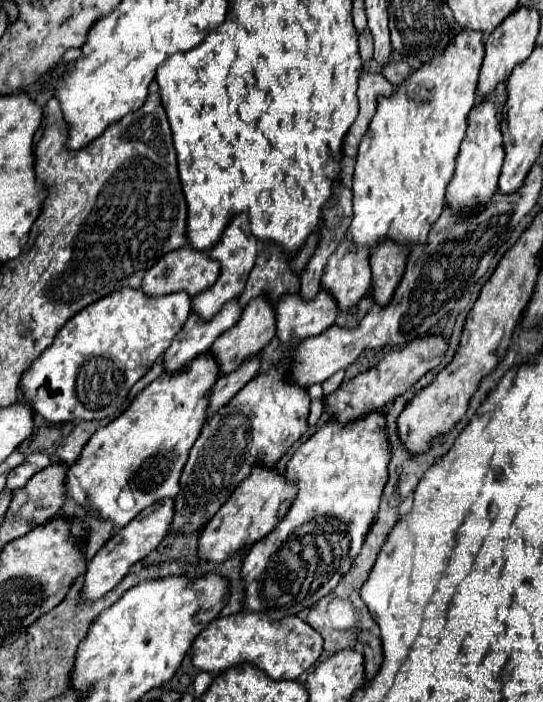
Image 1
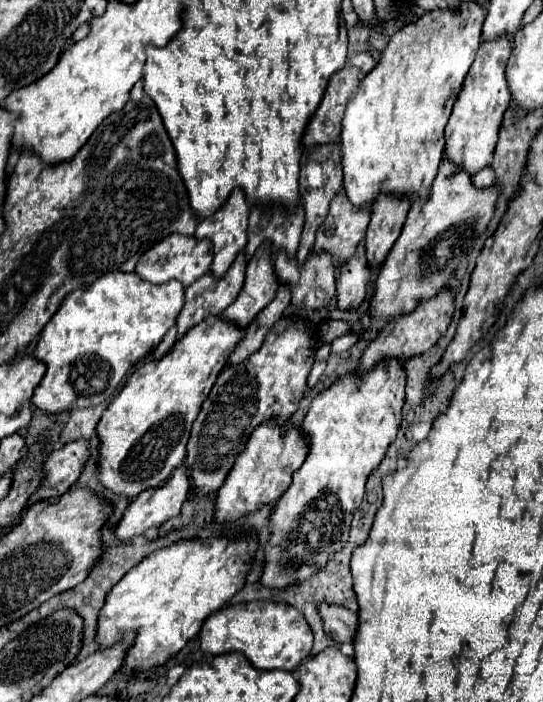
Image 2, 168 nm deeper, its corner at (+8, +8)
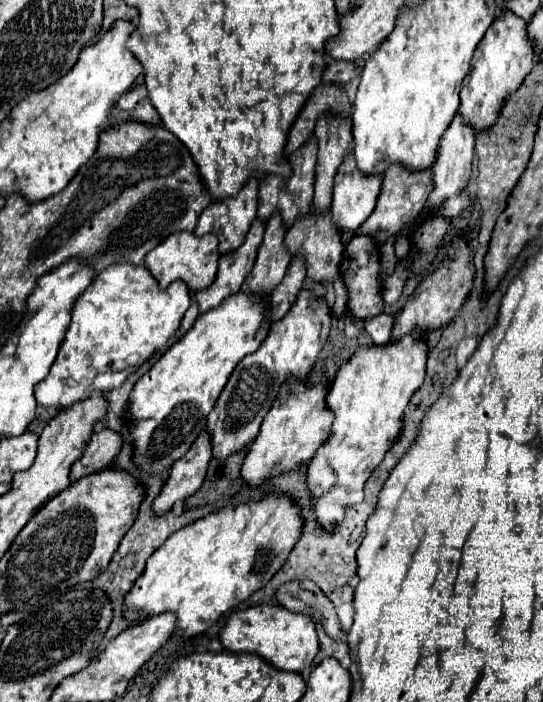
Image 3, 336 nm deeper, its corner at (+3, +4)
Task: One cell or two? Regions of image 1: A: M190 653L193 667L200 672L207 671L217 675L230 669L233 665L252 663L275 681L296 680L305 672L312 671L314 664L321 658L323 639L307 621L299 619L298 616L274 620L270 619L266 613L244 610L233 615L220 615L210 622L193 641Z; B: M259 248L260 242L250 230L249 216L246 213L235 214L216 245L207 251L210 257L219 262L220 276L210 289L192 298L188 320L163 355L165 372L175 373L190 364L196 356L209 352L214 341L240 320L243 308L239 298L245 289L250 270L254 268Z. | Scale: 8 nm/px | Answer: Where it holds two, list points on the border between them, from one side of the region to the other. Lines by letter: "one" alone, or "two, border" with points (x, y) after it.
A: one
B: two, border (238, 298), (228, 300), (210, 318), (204, 319), (192, 310)

